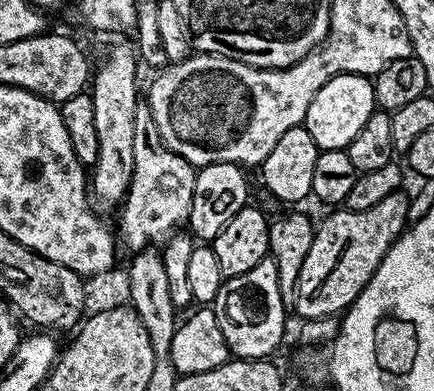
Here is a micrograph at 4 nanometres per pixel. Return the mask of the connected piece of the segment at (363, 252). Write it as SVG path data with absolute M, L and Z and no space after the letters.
M401 189L390 193L390 197L378 201L378 205L372 206L371 209L332 209L324 220L319 220L314 241L310 241L310 253L306 253L306 262L302 265L302 273L298 273L298 289L296 290L295 314L301 316L301 320L310 319L331 319L339 316L352 306L358 293L374 277L382 257L386 257L389 249L395 245L396 240L404 234L409 226L410 205L412 204L409 192Z

